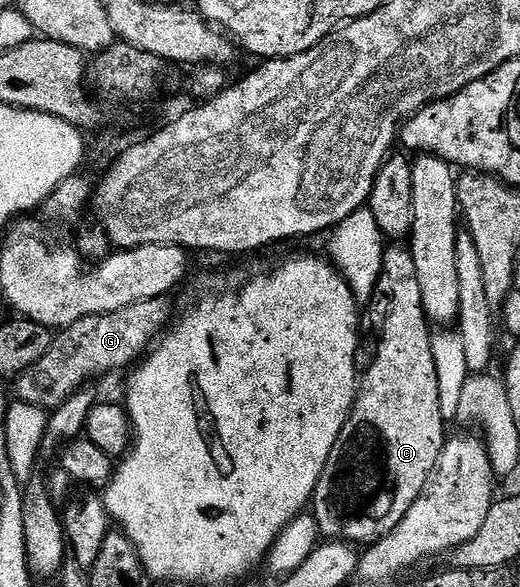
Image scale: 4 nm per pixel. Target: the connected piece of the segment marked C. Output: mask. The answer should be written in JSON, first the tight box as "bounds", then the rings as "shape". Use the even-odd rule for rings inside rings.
{"bounds":[310,245,446,544],"shape":[[[385,245],[375,297],[388,298],[380,310],[380,343],[376,346],[376,359],[359,379],[356,402],[334,444],[310,503],[316,526],[325,539],[353,544],[378,542],[395,529],[424,493],[446,441],[446,421],[439,407],[438,371],[432,351],[434,330],[422,304],[418,268],[414,268],[414,256],[407,245]]]}

